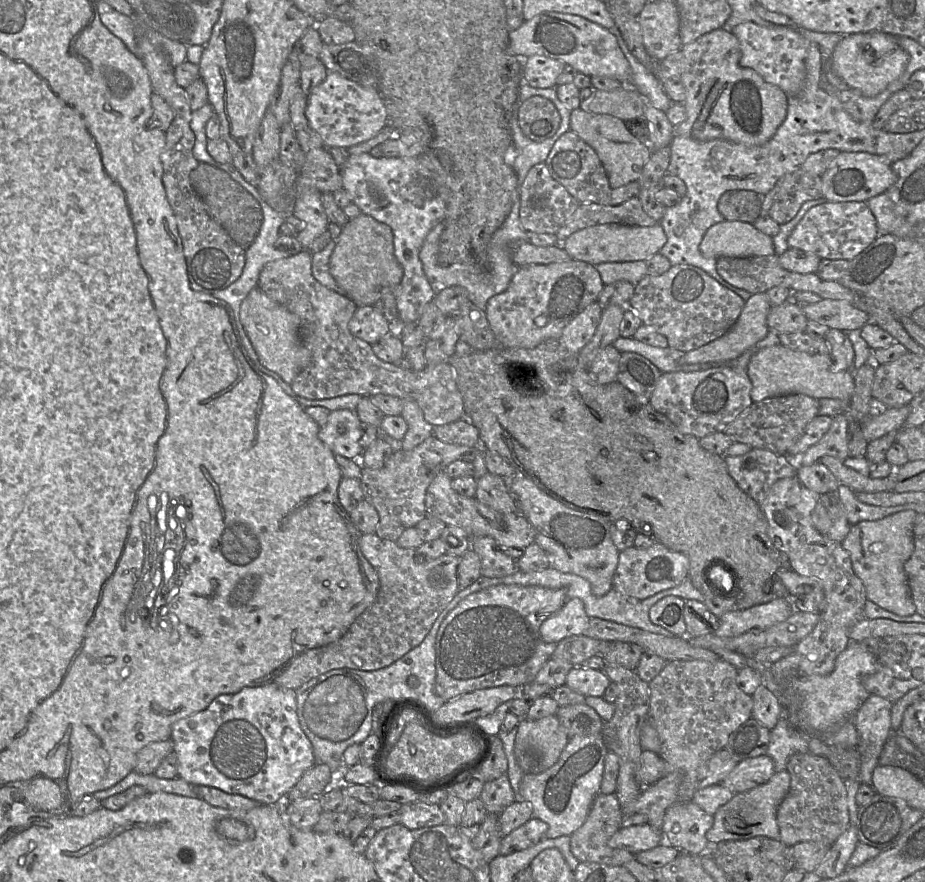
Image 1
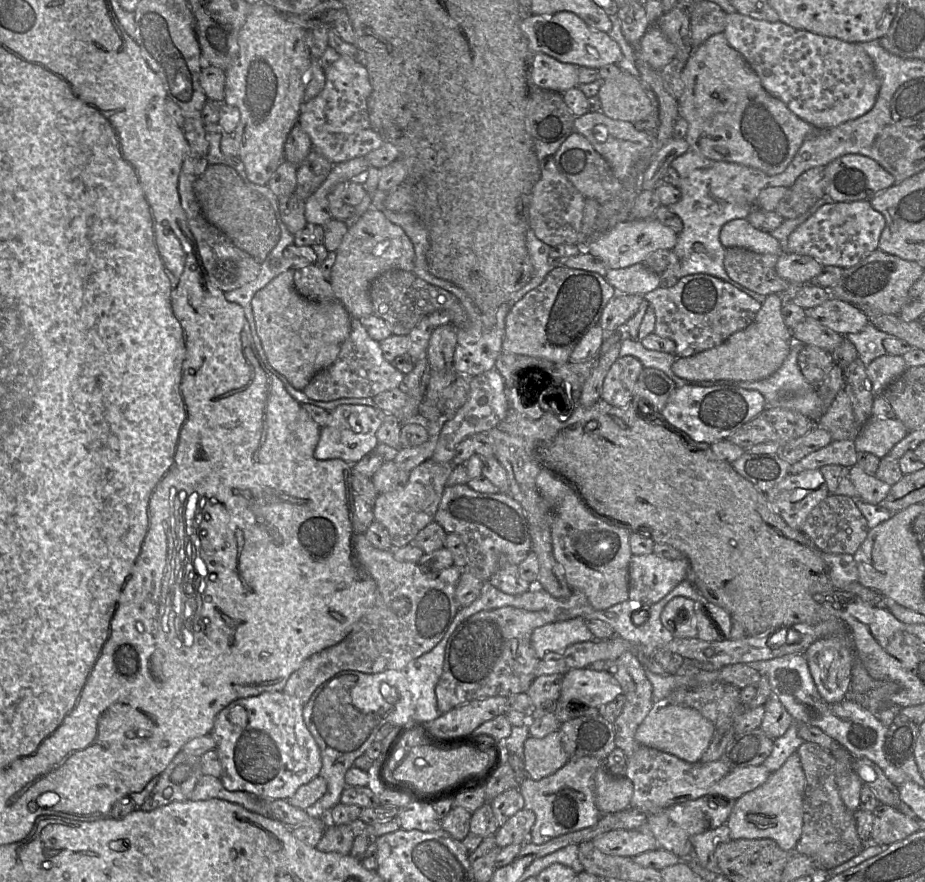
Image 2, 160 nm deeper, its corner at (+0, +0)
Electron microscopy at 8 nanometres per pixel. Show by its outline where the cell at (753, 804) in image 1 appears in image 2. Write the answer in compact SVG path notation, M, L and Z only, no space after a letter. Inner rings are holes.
M795 752L762 785L735 801L726 822L730 839L772 839L780 848L793 853L802 833L805 784L805 773Z

